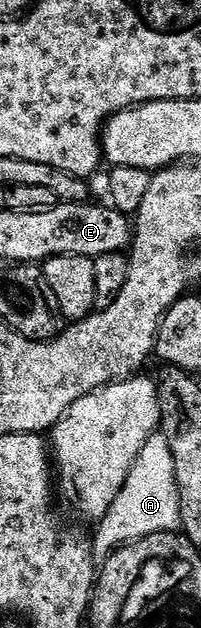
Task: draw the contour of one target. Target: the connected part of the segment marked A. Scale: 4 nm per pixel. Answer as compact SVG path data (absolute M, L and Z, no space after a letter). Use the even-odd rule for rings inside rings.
M161 431L152 434L144 449L132 463L132 471L128 471L128 479L116 495L112 507L108 507L108 515L97 522L92 533L94 556L105 559L115 549L128 541L139 541L148 535L172 533L181 530L180 503L176 499L176 467L172 463L172 447L168 447L168 439Z

